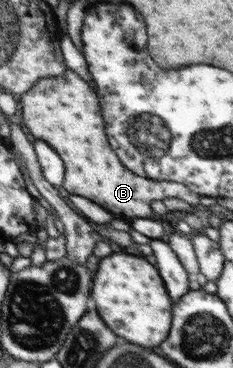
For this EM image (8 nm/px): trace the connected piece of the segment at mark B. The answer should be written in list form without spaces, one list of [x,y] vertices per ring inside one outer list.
[[[70,69],[60,76],[37,80],[28,92],[19,95],[17,120],[27,134],[39,141],[47,141],[53,151],[63,159],[65,179],[62,190],[67,191],[111,211],[115,217],[153,217],[149,203],[155,199],[177,197],[190,206],[198,206],[199,196],[185,185],[172,181],[153,181],[139,177],[109,149],[99,113],[95,93]]]

